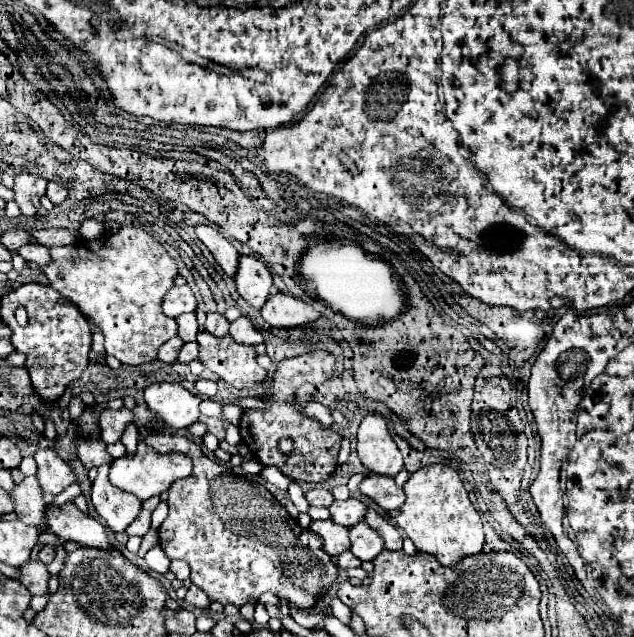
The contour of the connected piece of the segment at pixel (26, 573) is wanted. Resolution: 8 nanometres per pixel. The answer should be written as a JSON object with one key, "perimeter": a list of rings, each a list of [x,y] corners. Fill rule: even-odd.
{"perimeter":[[[29,560],[27,564],[23,564],[21,570],[21,578],[19,582],[31,592],[31,594],[47,594],[47,580],[49,580],[49,574],[47,574],[47,568],[43,562],[33,562]]]}

